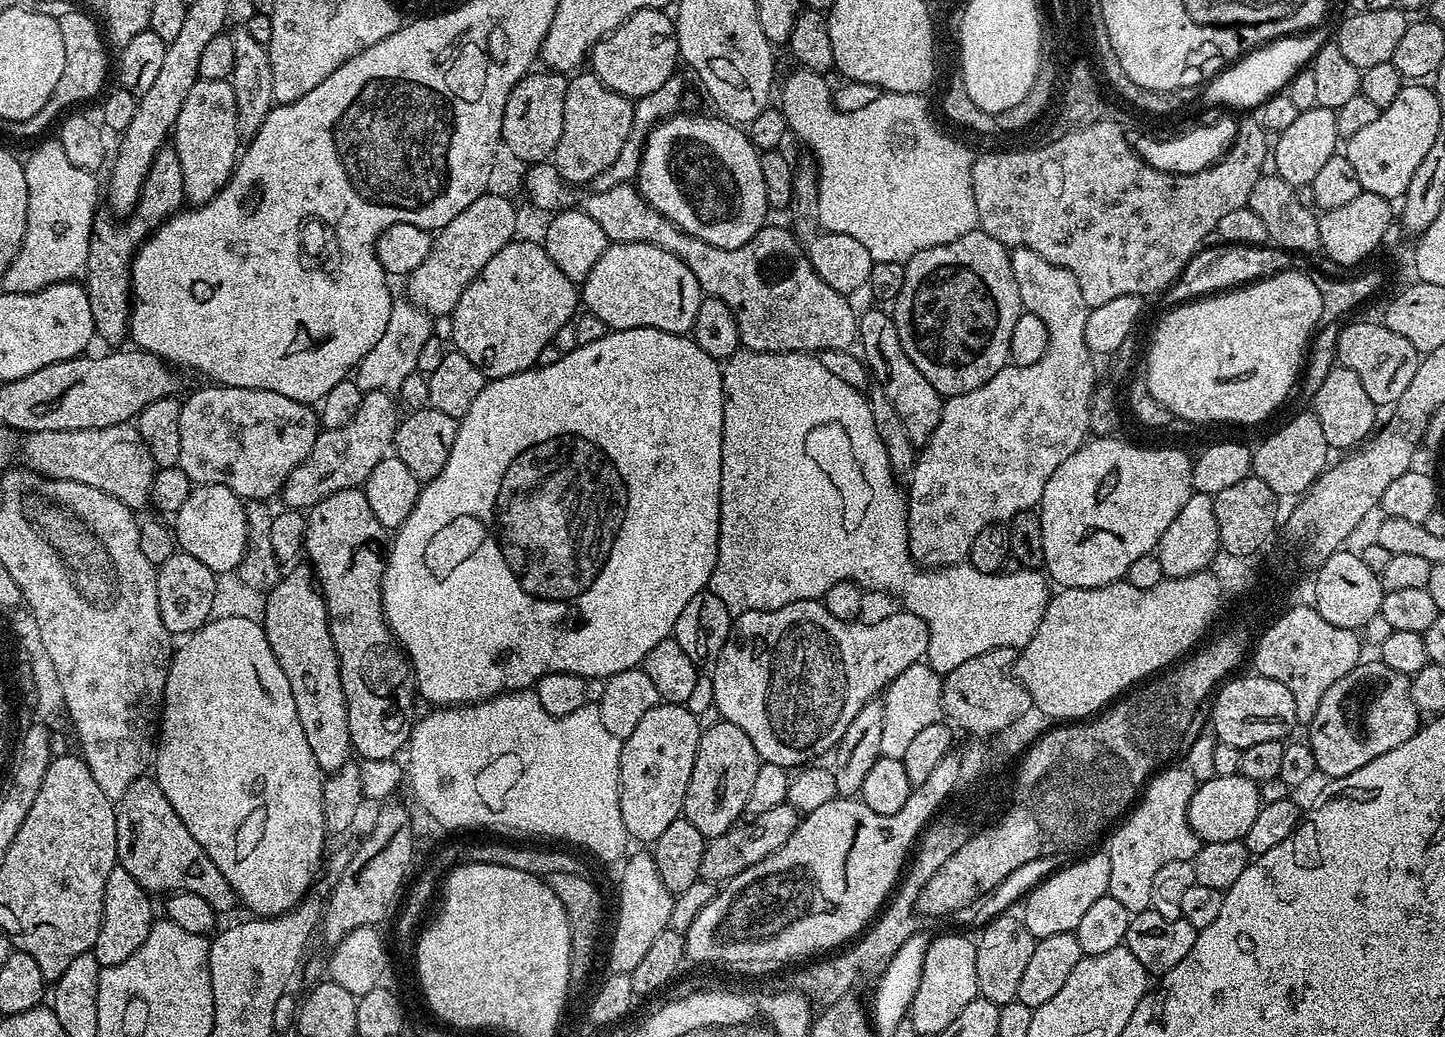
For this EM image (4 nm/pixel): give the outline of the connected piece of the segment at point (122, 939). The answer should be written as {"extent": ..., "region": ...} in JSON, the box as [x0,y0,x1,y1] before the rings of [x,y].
{"extent":[94,867,154,968],"region":[[[116,867],[110,870],[106,878],[106,894],[102,910],[102,926],[98,930],[98,942],[94,955],[101,968],[118,966],[118,962],[126,962],[142,942],[146,942],[146,934],[150,934],[154,923],[152,916],[153,897],[138,882],[134,882],[130,870]]]}

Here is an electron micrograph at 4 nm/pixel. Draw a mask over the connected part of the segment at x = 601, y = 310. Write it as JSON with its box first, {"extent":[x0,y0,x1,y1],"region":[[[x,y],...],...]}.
{"extent":[582,242,702,333],"region":[[[630,242],[629,244],[609,243],[608,249],[602,254],[602,258],[598,258],[598,262],[594,262],[590,274],[582,282],[583,307],[589,312],[598,314],[598,318],[602,318],[602,322],[606,322],[606,326],[610,330],[619,330],[621,328],[657,328],[658,330],[666,330],[667,332],[691,333],[692,323],[698,314],[698,306],[700,305],[701,299],[702,293],[698,278],[694,278],[694,274],[690,274],[690,270],[683,262],[678,258],[674,258],[674,254],[670,254],[666,250],[658,250],[658,246],[650,246],[642,242]]]}

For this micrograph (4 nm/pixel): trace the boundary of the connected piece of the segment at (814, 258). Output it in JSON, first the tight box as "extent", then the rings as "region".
{"extent":[786,163,875,295],"region":[[[811,163],[808,164],[802,167],[799,165],[793,173],[791,201],[786,209],[787,213],[790,214],[788,224],[796,239],[805,245],[805,252],[818,276],[828,286],[846,295],[868,283],[870,270],[873,269],[875,260],[870,258],[867,243],[861,237],[853,233],[835,232],[829,238],[819,232],[820,215],[818,214],[817,186],[819,177],[817,169]]]}

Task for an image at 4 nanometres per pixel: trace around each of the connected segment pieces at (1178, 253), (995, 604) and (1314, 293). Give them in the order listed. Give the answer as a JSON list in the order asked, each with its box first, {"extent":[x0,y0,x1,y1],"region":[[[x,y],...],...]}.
[{"extent":[972,114,1270,309],"region":[[[1250,114],[1244,116],[1244,121],[1242,119],[1239,121],[1232,147],[1215,164],[1194,173],[1159,172],[1154,166],[1148,165],[1133,148],[1133,141],[1129,137],[1124,137],[1123,130],[1109,118],[1100,119],[1096,124],[1082,129],[1075,129],[1065,137],[1055,137],[1050,140],[1049,144],[1044,144],[1041,148],[1032,148],[1029,152],[984,152],[981,156],[979,153],[973,159],[972,189],[974,190],[976,222],[979,231],[990,234],[990,238],[998,238],[998,242],[1002,242],[1005,248],[1009,250],[1029,248],[1042,254],[1046,262],[1054,262],[1054,266],[1062,266],[1070,270],[1070,274],[1078,278],[1078,287],[1082,289],[1082,298],[1089,309],[1103,306],[1106,302],[1111,302],[1114,298],[1121,298],[1123,295],[1148,298],[1155,292],[1160,294],[1172,287],[1173,281],[1179,278],[1191,257],[1205,247],[1204,239],[1215,233],[1218,222],[1223,216],[1239,208],[1248,207],[1250,190],[1254,190],[1254,182],[1258,182],[1258,178],[1264,175],[1262,162],[1270,151],[1269,133],[1265,132],[1262,126],[1258,126],[1258,122],[1254,122]]]},{"extent":[710,350,1050,674],"region":[[[738,350],[728,357],[722,368],[724,374],[724,429],[722,430],[722,490],[720,491],[720,533],[718,534],[718,558],[712,571],[710,591],[728,607],[733,614],[742,612],[765,612],[790,602],[820,600],[834,586],[834,582],[853,580],[865,590],[886,592],[895,598],[907,611],[918,614],[928,627],[928,655],[926,663],[941,674],[958,670],[962,662],[978,658],[995,648],[1024,647],[1034,638],[1044,617],[1050,599],[1049,581],[1045,573],[1031,568],[1021,568],[1018,574],[1005,572],[980,572],[970,562],[950,564],[947,568],[925,570],[917,564],[908,547],[908,501],[905,493],[896,485],[897,477],[886,458],[886,446],[874,430],[874,418],[865,393],[854,386],[846,386],[835,374],[822,366],[819,355],[807,352],[750,352]]]},{"extent":[1146,270,1324,424],"region":[[[1287,270],[1258,279],[1247,286],[1237,287],[1235,290],[1222,291],[1219,294],[1206,295],[1189,303],[1177,304],[1169,307],[1164,317],[1156,324],[1152,332],[1152,341],[1148,344],[1148,377],[1146,383],[1148,393],[1156,399],[1173,417],[1193,420],[1196,424],[1256,424],[1264,420],[1288,395],[1297,387],[1302,376],[1302,369],[1306,364],[1306,353],[1310,348],[1310,337],[1317,331],[1324,315],[1324,299],[1318,290],[1315,279],[1302,272]]]}]

